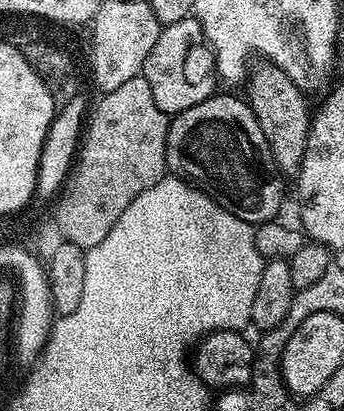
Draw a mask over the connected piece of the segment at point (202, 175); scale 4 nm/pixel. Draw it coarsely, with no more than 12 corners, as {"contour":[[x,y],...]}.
{"contour":[[248,101],[172,115],[168,173],[250,224],[285,186]]}

